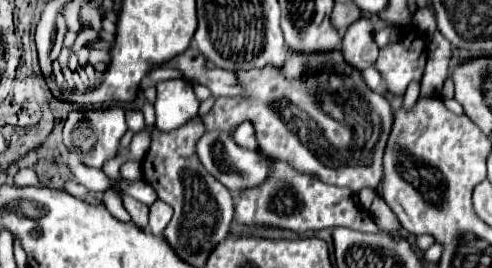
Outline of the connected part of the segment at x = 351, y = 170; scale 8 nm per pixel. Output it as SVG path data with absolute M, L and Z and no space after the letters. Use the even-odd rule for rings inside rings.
M289 49L285 65L281 67L235 71L235 75L241 87L245 89L245 93L239 97L217 97L213 109L201 117L205 131L225 131L227 135L231 135L231 131L237 125L249 121L255 129L255 137L261 147L261 153L265 153L271 159L289 163L299 173L315 175L325 185L349 187L353 193L357 193L363 187L375 189L381 183L381 155L385 149L385 139L389 137L393 111L389 107L389 101L381 93L375 93L367 87L363 73L345 61L341 49L317 51L317 53L303 53L303 51ZM275 101L291 103L305 113L303 131L283 123L281 115L273 107Z

